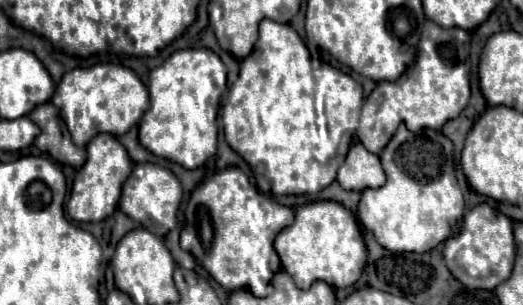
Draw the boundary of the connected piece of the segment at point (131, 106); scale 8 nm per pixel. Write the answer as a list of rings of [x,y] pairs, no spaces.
[[[94,64],[90,68],[66,72],[56,86],[52,104],[60,108],[60,116],[70,130],[72,142],[76,146],[86,146],[100,132],[122,136],[138,124],[140,116],[148,110],[148,90],[132,68],[120,64]]]

